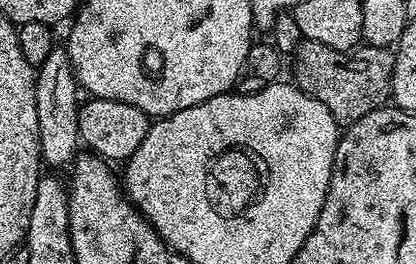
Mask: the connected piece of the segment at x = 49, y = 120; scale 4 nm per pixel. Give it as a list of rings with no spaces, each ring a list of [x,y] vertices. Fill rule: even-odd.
[[[55,47],[47,56],[46,61],[36,70],[35,76],[37,79],[35,103],[39,115],[42,162],[46,166],[65,164],[68,166],[78,152],[77,145],[79,149],[79,123],[77,122],[79,86],[76,77],[73,76],[68,52],[64,48]]]

